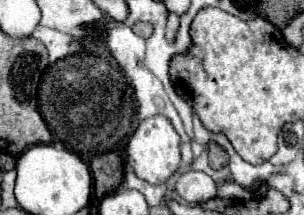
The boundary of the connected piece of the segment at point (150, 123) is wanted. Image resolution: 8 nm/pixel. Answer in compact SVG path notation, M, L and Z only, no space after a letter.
M155 114L151 118L145 118L139 122L133 138L127 144L127 166L133 168L133 172L149 182L149 184L163 184L167 182L181 164L181 148L179 148L179 134L175 132L169 118L163 114Z

